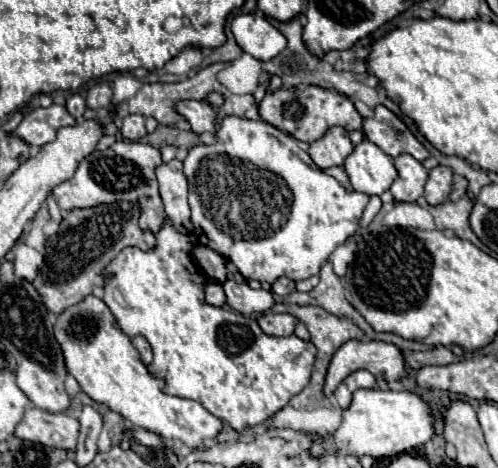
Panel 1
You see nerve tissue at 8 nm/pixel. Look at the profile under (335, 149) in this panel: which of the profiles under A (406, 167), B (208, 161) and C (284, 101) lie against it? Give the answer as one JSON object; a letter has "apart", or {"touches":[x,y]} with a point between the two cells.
{"A":"apart","B":{"touches":[313,161]},"C":{"touches":[327,129]}}

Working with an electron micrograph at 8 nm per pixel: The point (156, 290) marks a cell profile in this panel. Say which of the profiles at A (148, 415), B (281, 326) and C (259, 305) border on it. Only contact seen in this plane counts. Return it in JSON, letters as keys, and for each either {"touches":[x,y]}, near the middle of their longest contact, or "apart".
{"A":{"touches":[184,398]},"B":{"touches":[271,335]},"C":{"touches":[239,312]}}

